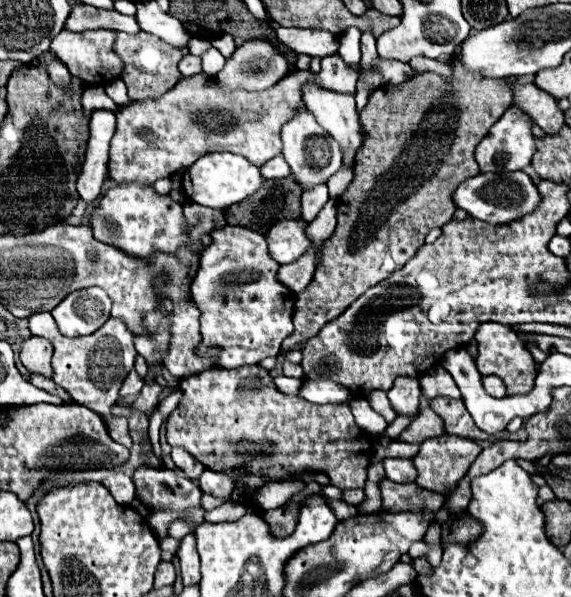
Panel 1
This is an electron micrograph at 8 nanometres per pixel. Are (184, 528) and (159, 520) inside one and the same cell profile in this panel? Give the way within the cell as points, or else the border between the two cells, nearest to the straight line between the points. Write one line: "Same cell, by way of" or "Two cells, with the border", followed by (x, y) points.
Two cells, with the border (169, 536), (168, 526), (172, 524), (174, 521), (183, 519)

